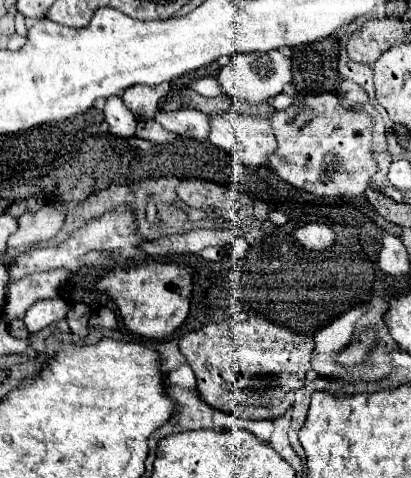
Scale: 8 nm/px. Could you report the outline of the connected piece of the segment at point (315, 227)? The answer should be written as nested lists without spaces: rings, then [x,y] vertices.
[[[309,222],[292,232],[292,238],[306,250],[330,250],[334,246],[334,230],[324,223]]]

